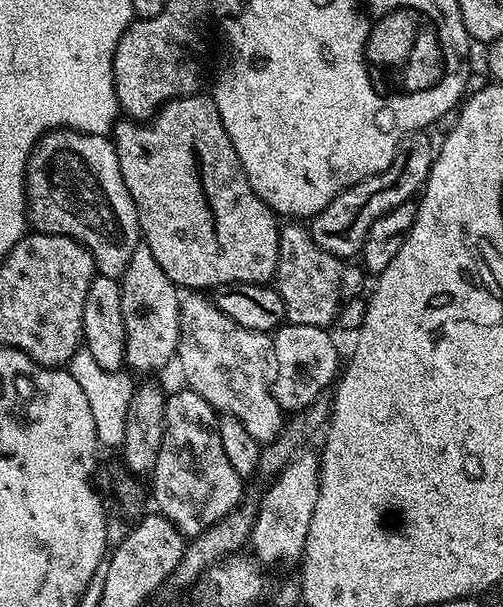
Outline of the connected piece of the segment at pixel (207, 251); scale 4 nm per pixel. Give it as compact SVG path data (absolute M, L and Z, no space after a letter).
M197 93L193 95L182 96L178 99L168 101L161 107L150 121L133 121L124 117L117 122L116 126L110 132L110 138L116 145L118 161L122 169L122 181L130 193L130 197L136 206L136 216L140 222L140 233L143 246L154 253L154 261L162 265L162 273L170 277L170 281L176 284L180 289L215 289L222 285L231 283L266 283L273 282L276 266L280 260L280 228L278 216L275 211L269 209L254 193L250 181L244 172L244 166L240 163L238 153L226 133L226 129L220 120L220 114L216 108L216 102L207 94Z

